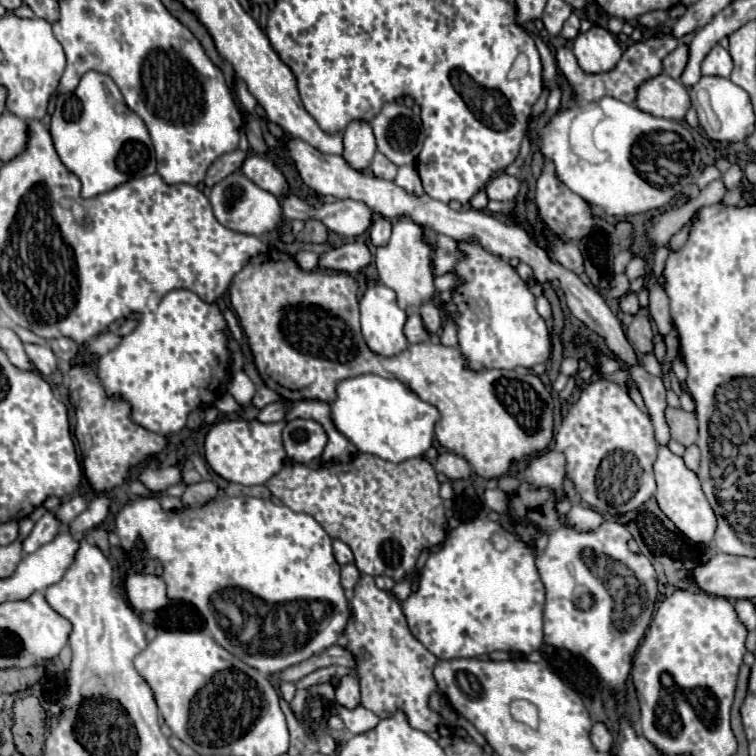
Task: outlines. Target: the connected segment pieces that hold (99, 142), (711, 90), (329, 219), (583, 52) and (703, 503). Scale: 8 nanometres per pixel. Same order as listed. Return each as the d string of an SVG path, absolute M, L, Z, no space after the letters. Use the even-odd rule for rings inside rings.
M89 71L79 85L57 97L49 133L61 163L79 177L81 195L95 197L117 185L155 173L155 151L143 119L131 111L111 77Z
M701 77L699 83L695 83L691 87L689 97L691 97L691 105L695 105L695 109L697 109L701 127L705 129L705 133L711 139L743 141L753 131L755 115L753 115L749 93L745 89L737 87L735 83L731 83L729 79L725 79L725 77Z
M345 199L345 201L325 203L319 209L311 209L309 219L311 217L319 219L333 233L339 233L345 237L357 237L369 229L373 211L361 201Z
M595 25L587 33L579 33L575 37L573 53L585 73L603 73L617 65L623 51L613 33Z
M659 447L659 455L655 461L655 479L657 479L657 493L655 499L661 507L661 511L675 523L675 527L691 541L699 545L709 545L713 541L717 521L715 513L699 485L699 479L693 471L689 471L681 457L673 455L669 447Z

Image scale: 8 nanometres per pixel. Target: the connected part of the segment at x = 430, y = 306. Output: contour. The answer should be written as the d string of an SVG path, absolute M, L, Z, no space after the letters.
M425 303L421 307L421 317L423 317L423 325L427 329L427 333L435 333L441 327L441 309L435 303Z

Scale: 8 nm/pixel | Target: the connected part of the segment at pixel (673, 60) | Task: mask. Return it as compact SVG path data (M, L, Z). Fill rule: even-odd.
M679 43L675 51L671 51L665 59L663 59L663 73L673 77L673 79L679 79L685 65L687 65L687 57L689 57L689 47L685 43Z

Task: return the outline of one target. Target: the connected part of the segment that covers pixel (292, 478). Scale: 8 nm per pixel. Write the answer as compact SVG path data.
M359 453L347 463L331 463L319 469L287 463L265 485L289 509L311 515L331 539L347 543L355 555L357 569L373 577L389 575L393 581L413 577L421 551L443 543L447 537L439 481L435 469L423 457L395 465L381 457Z

